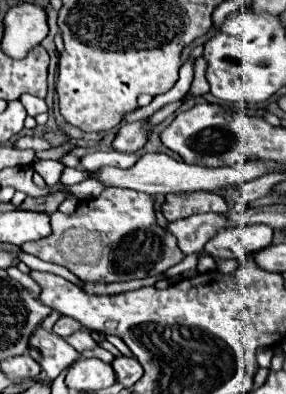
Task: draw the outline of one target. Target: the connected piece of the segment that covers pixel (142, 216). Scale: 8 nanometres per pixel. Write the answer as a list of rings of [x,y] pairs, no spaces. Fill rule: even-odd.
[[[107,188],[99,198],[79,202],[79,212],[73,216],[65,216],[61,212],[51,214],[51,228],[53,232],[47,238],[25,242],[21,248],[27,254],[33,254],[45,262],[61,264],[77,274],[85,282],[127,282],[145,276],[157,276],[177,262],[183,260],[183,252],[177,248],[177,240],[165,232],[155,222],[155,208],[153,196],[145,196],[137,190],[123,190],[123,188]]]

